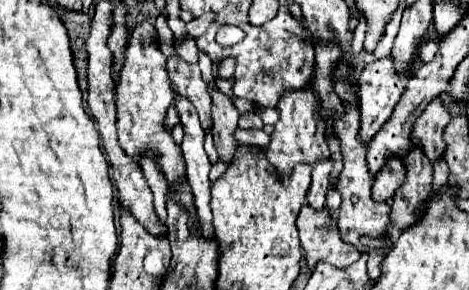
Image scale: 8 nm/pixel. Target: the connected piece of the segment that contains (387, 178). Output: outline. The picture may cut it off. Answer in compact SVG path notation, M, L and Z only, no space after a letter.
M392 157L388 159L388 163L384 165L384 169L380 169L380 173L376 173L374 177L374 185L372 185L372 199L374 201L388 201L394 197L394 193L398 191L398 187L406 181L406 167L400 159Z

